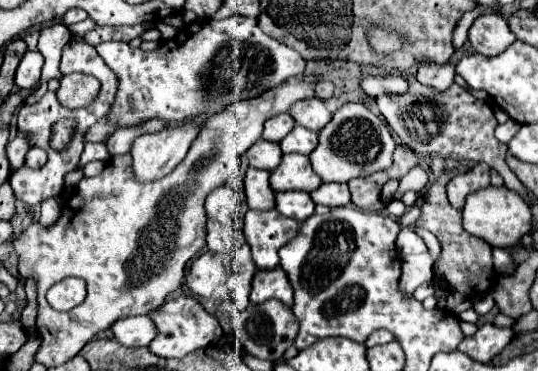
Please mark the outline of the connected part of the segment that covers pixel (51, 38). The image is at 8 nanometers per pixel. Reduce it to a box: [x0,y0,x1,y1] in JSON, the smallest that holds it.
[24,25,71,105]

